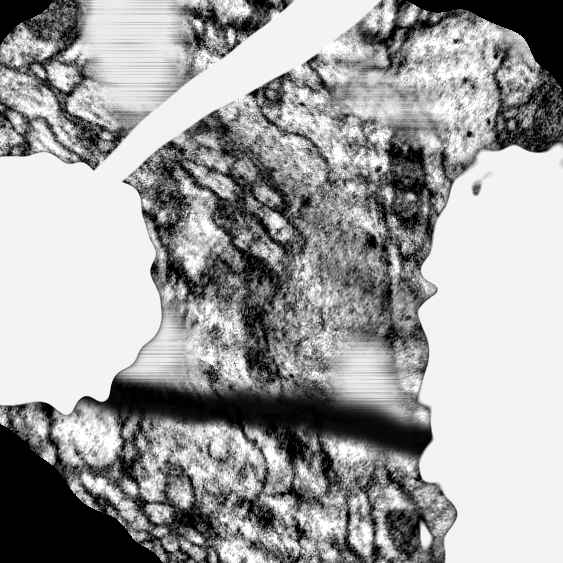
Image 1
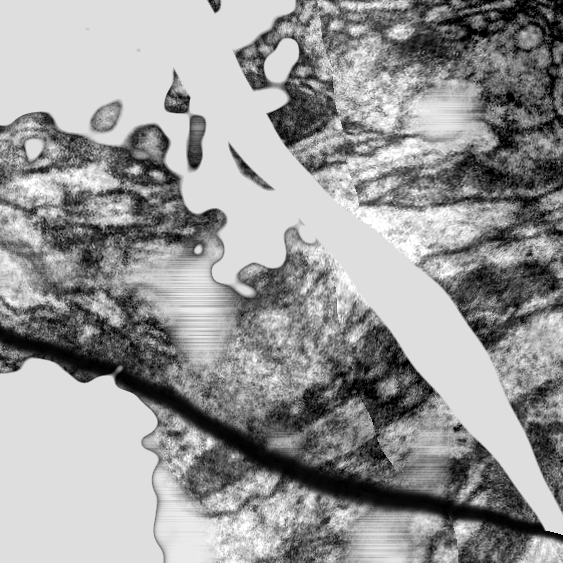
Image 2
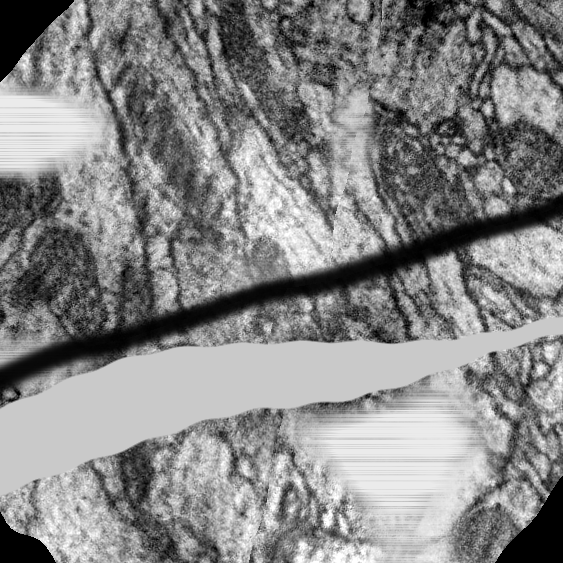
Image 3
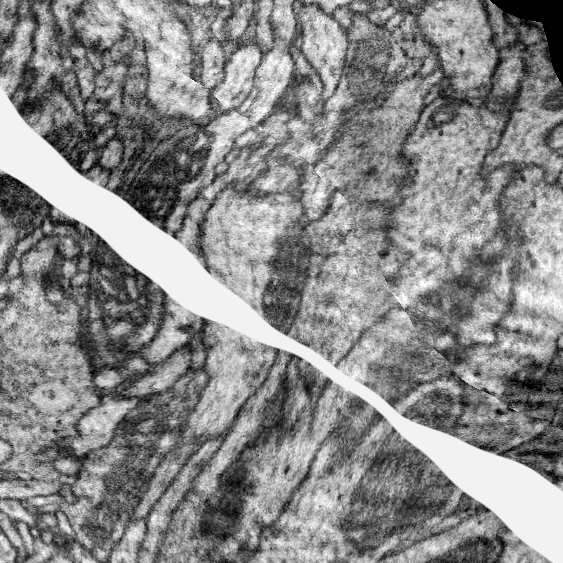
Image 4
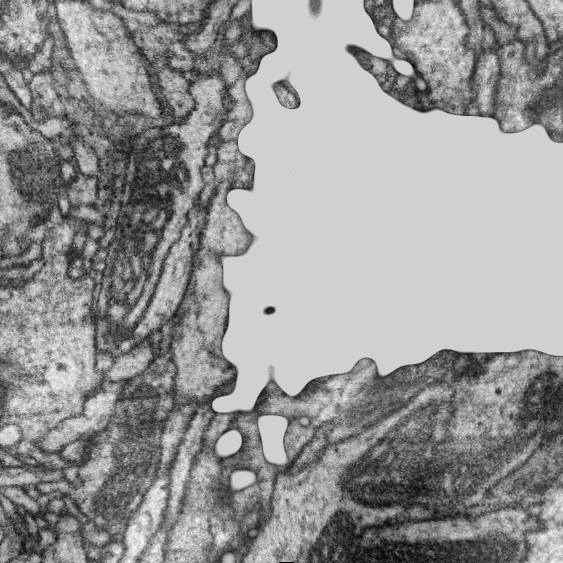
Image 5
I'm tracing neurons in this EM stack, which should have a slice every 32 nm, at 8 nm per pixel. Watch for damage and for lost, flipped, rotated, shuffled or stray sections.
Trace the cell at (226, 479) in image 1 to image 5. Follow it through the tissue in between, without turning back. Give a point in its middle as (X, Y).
(44, 351)

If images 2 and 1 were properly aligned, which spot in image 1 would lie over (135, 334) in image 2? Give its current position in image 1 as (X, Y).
(244, 193)

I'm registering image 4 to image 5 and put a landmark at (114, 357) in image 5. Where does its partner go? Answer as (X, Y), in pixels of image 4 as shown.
(120, 377)

